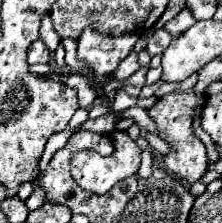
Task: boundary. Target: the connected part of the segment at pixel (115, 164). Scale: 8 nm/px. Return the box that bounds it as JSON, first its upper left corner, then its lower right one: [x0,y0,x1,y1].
[71,130,141,194]

